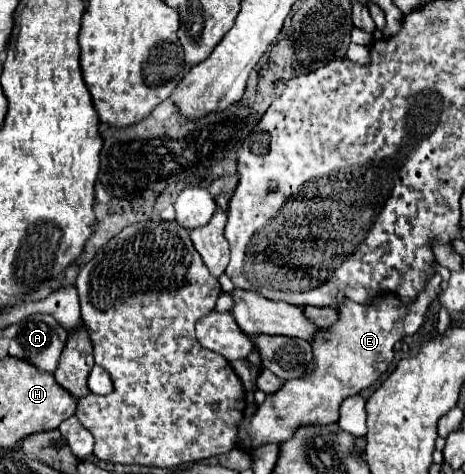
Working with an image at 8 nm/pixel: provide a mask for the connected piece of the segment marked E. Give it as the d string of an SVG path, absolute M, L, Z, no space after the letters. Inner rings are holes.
M436 274L428 282L426 290L420 292L416 302L412 304L402 304L390 294L378 298L372 306L362 306L344 300L338 306L340 320L326 330L322 328L312 340L314 358L306 374L284 382L278 392L268 394L266 400L256 406L256 412L250 418L242 418L236 448L250 452L268 442L286 442L300 426L324 426L338 422L338 408L342 400L374 384L392 364L394 344L402 336L414 334L422 326L424 314L428 310L428 304L436 298L438 286L440 276Z

